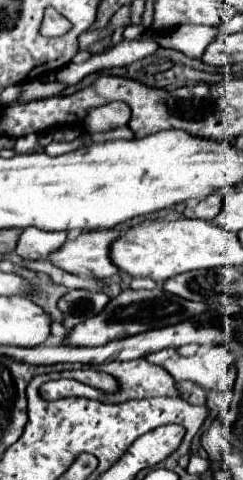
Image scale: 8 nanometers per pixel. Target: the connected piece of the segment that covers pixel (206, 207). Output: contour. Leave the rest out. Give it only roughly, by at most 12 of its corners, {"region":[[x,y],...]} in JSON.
{"region":[[209,194],[187,204],[183,216],[213,220],[221,212],[223,196]]}

